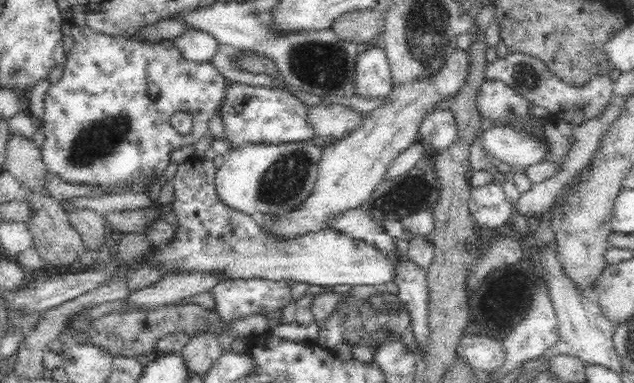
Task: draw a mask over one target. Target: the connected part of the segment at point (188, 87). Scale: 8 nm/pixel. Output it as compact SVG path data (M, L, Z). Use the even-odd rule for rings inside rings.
M73 24L71 33L74 37L75 45L69 55L66 56L64 64L62 65L60 79L53 82L46 92L44 97L44 118L45 118L45 141L41 145L40 152L42 153L42 160L51 175L59 176L64 182L74 183L76 186L84 187L88 191L122 191L129 187L141 185L141 183L153 183L163 175L165 167L171 163L171 153L175 149L181 149L184 145L195 145L208 132L208 122L213 119L218 113L224 100L224 91L228 81L215 68L211 61L197 63L194 61L187 61L183 59L181 52L175 47L173 40L163 41L163 43L137 43L136 41L129 41L125 35L116 36L102 34L93 31L85 25L79 26ZM177 111L185 111L192 115L193 126L188 135L181 135L171 126L171 117Z

